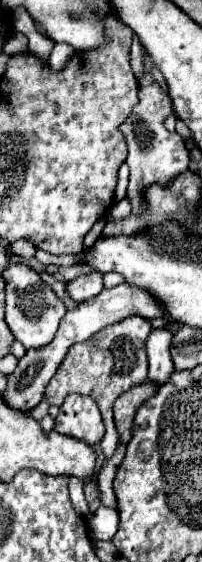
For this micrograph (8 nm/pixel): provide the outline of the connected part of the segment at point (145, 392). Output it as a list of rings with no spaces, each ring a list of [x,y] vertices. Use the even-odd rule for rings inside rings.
[[[144,382],[140,386],[134,386],[132,390],[124,392],[116,402],[114,402],[114,422],[118,430],[120,444],[126,444],[132,436],[132,422],[136,410],[148,400],[152,394],[156,394],[158,386],[154,382]]]

